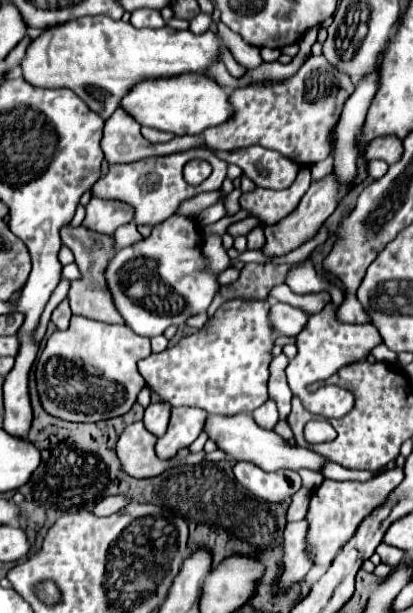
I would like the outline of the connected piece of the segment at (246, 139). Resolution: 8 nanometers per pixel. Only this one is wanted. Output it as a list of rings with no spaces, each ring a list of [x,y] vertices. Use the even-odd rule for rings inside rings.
[[[309,56],[301,68],[285,80],[263,80],[237,88],[229,94],[233,116],[223,126],[213,126],[203,132],[207,146],[217,150],[237,150],[259,144],[271,148],[297,162],[311,166],[329,154],[329,132],[339,120],[345,100],[355,86],[347,74],[327,66],[323,56]]]

